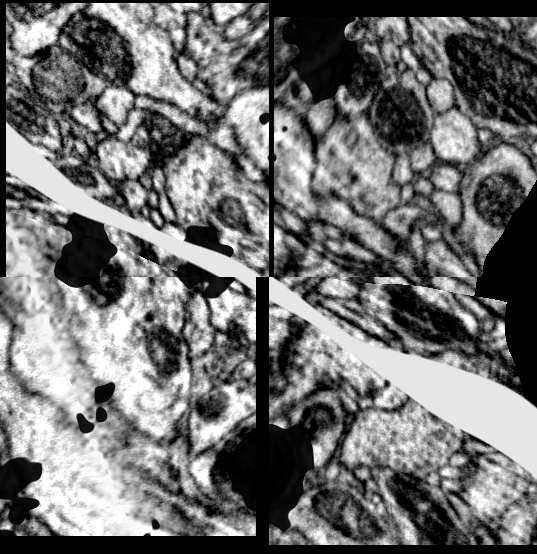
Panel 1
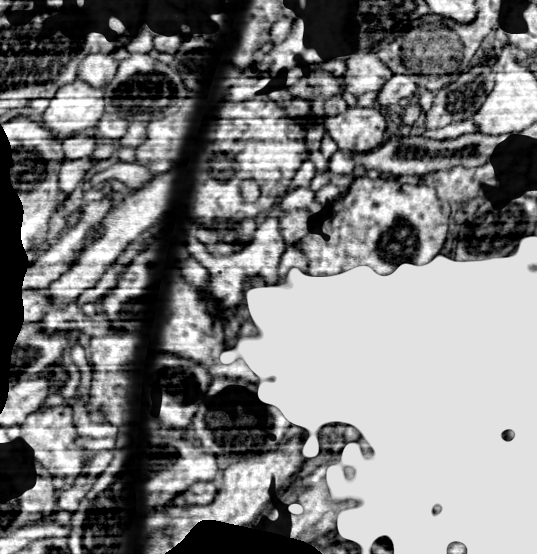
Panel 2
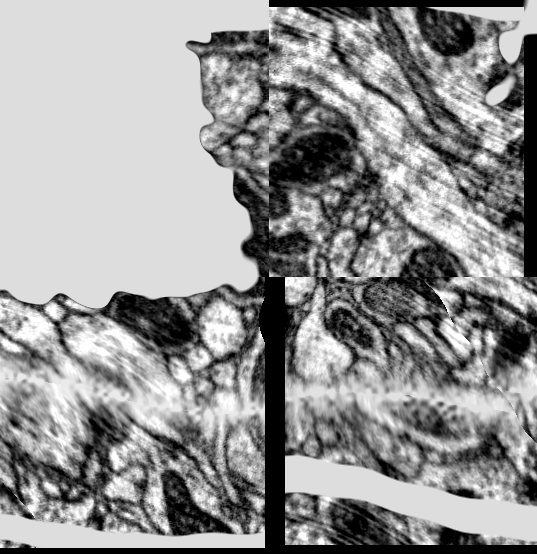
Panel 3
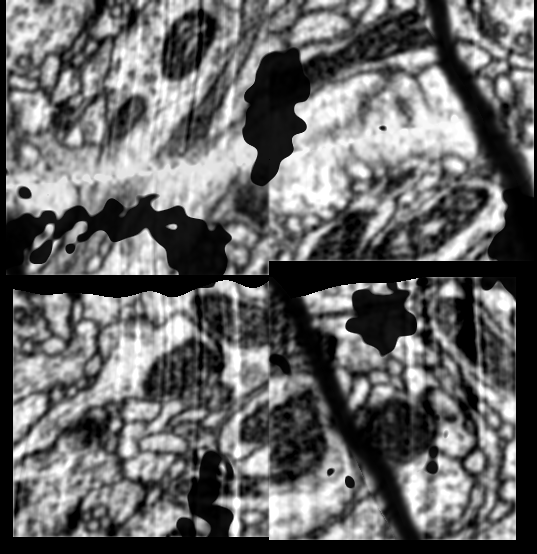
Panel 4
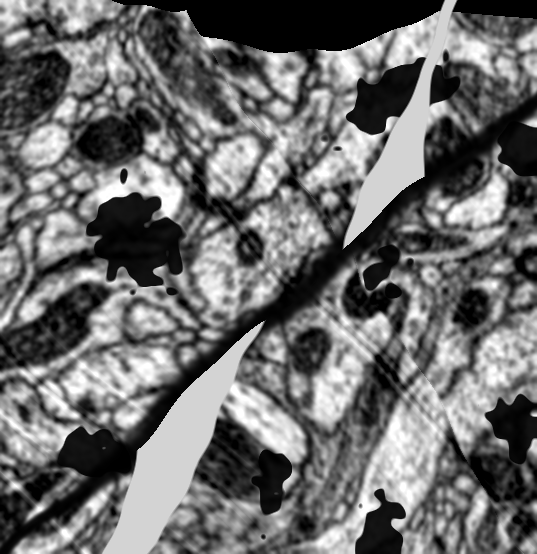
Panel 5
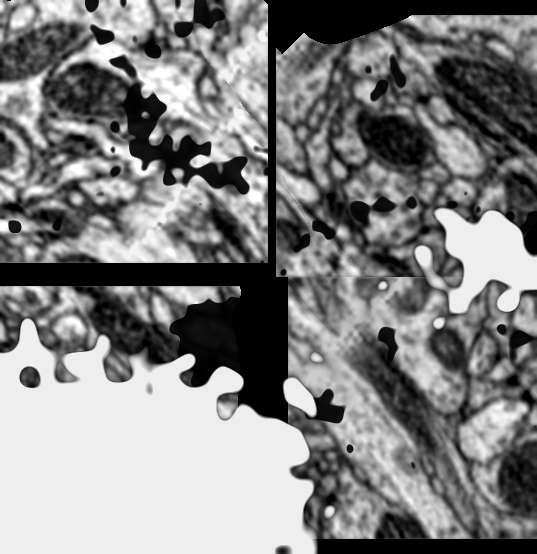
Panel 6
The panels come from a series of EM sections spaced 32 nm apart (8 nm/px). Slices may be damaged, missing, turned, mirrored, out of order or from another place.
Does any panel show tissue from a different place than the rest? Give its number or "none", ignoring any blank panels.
none

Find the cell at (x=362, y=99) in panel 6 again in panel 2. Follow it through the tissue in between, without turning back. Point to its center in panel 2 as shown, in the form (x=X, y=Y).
(x=167, y=43)

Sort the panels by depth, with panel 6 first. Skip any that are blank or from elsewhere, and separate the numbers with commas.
6, 4, 5, 3, 1, 2

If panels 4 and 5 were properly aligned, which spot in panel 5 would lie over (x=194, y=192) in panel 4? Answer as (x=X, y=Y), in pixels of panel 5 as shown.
(x=425, y=441)

